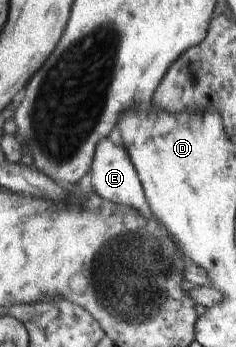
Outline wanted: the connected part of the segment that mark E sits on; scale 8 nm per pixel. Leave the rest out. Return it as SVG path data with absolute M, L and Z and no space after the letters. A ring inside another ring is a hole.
M109 138L101 140L97 144L91 170L91 183L93 192L101 199L110 201L115 205L133 208L136 212L141 212L147 221L151 218L151 209L145 202L143 187L129 154L125 148L115 145Z

